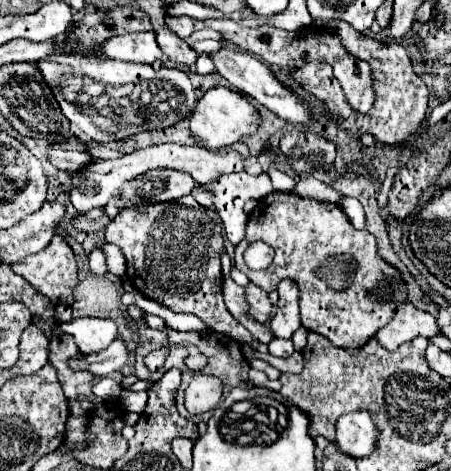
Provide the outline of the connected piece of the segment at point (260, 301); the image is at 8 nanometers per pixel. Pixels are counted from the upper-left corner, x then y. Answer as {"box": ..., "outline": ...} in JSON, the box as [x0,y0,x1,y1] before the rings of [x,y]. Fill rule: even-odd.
{"box":[245,283,273,323],"outline":[[[249,283],[245,287],[245,293],[247,293],[247,303],[249,303],[249,313],[259,323],[265,323],[273,313],[273,305],[271,305],[271,301],[267,297],[267,291],[263,291],[261,287],[255,287],[253,283]]]}

